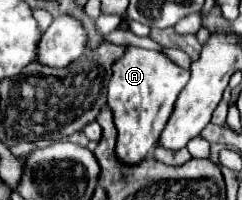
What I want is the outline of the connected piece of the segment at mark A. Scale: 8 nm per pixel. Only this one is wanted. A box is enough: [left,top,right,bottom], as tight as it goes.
[107,46,189,164]

